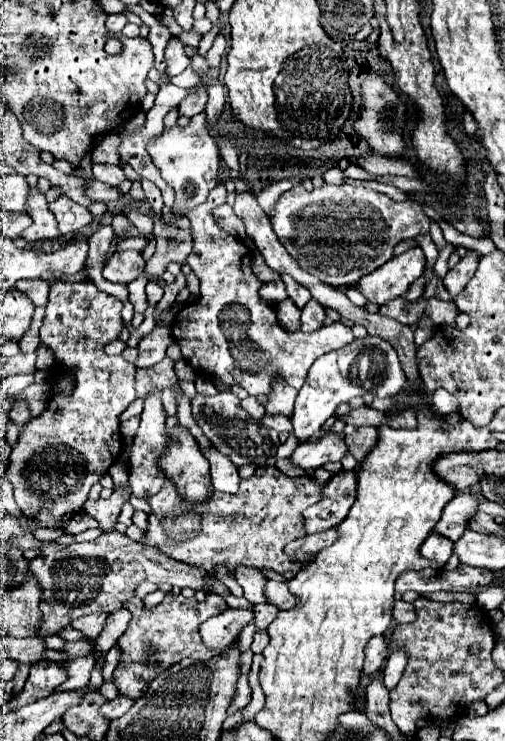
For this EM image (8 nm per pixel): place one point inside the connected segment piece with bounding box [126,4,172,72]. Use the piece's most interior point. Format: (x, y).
(159, 36)

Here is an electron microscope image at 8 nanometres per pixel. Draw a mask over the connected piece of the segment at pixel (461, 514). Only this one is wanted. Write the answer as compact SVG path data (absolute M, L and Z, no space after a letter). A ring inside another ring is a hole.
M480 490L456 494L446 504L442 518L438 520L438 526L434 526L434 532L456 542L468 530L468 522L474 516L474 512L478 512L478 504L482 500L484 500L484 494Z

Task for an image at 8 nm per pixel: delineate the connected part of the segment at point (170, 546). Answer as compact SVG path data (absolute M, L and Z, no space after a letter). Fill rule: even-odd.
M274 464L270 466L258 466L254 476L250 476L248 480L240 482L240 490L236 494L222 494L222 492L214 492L212 498L200 506L194 506L190 502L178 500L180 496L176 494L172 484L166 484L156 496L148 498L150 506L152 506L152 514L148 518L148 530L146 530L146 538L142 540L148 546L156 546L162 552L166 552L170 558L180 560L184 564L196 566L206 570L208 574L216 574L216 566L226 566L228 574L234 576L238 566L248 566L248 568L268 568L274 570L282 576L286 576L288 580L294 578L298 574L298 570L302 570L302 562L290 562L290 558L286 558L286 544L292 542L294 538L302 538L306 536L304 530L304 518L302 512L304 508L312 506L314 502L318 502L322 496L322 486L316 486L312 476L306 478L291 478L280 472ZM220 510L234 510L234 514L220 514ZM194 516L200 516L200 530L194 534Z

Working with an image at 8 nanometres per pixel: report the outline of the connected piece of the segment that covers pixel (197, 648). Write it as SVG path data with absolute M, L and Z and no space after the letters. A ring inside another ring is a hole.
M170 592L158 606L150 610L142 608L140 598L132 598L130 602L126 602L126 608L132 610L132 620L128 624L128 630L118 640L118 646L122 648L122 656L120 656L118 668L114 670L114 684L118 686L120 694L126 694L130 698L140 698L148 690L150 680L154 680L170 664L180 662L182 658L208 660L214 654L218 654L218 650L210 650L202 644L198 626L206 618L216 616L228 608L222 596L208 594L204 602L198 602L196 598L182 600L182 596L174 596ZM136 662L142 662L142 664L136 664Z

